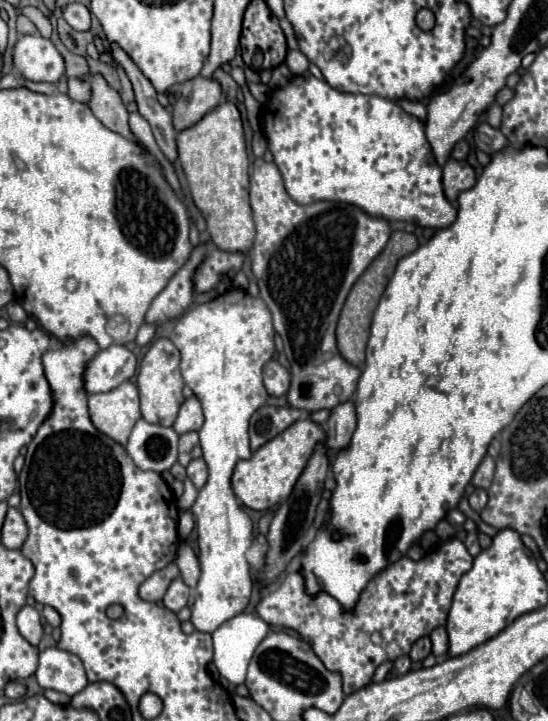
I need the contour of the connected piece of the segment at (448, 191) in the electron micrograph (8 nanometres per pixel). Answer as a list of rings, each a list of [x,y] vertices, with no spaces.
[[[449,158],[443,166],[443,192],[445,192],[447,200],[455,206],[457,204],[457,194],[473,188],[475,178],[477,178],[475,170],[465,160]]]

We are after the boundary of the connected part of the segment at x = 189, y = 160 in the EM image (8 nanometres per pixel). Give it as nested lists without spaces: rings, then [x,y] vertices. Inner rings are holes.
[[[223,102],[197,124],[177,134],[177,152],[195,206],[207,220],[207,232],[221,250],[247,252],[255,238],[249,206],[249,158],[241,114],[233,102]]]

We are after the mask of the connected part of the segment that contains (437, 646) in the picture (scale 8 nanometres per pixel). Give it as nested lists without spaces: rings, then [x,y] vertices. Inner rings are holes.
[[[443,626],[435,628],[431,632],[431,642],[433,642],[433,654],[439,658],[439,656],[445,656],[447,654],[447,648],[449,648],[449,638],[447,638],[447,632]]]

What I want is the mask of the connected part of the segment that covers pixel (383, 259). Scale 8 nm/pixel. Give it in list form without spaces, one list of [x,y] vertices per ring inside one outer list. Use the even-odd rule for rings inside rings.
[[[395,230],[391,232],[389,236],[389,242],[387,246],[383,248],[383,252],[369,264],[369,268],[361,274],[361,278],[353,284],[347,300],[345,300],[345,306],[341,310],[341,316],[339,316],[339,324],[337,324],[337,348],[339,348],[339,354],[353,366],[359,366],[363,368],[365,364],[365,346],[367,346],[367,338],[369,338],[369,326],[371,326],[371,318],[373,318],[373,312],[385,292],[385,286],[389,282],[389,278],[393,276],[395,272],[395,266],[397,262],[411,254],[415,248],[419,246],[417,238],[409,232],[403,232],[403,230]]]

